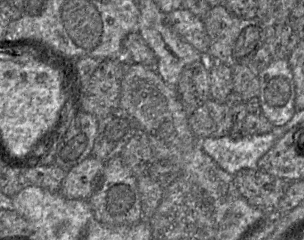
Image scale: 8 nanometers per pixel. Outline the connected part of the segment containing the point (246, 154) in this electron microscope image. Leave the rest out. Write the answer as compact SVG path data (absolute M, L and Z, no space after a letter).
M271 131L264 134L245 135L243 138L210 137L199 139L202 150L224 171L234 176L242 169L258 169L259 159L276 143L278 137Z

